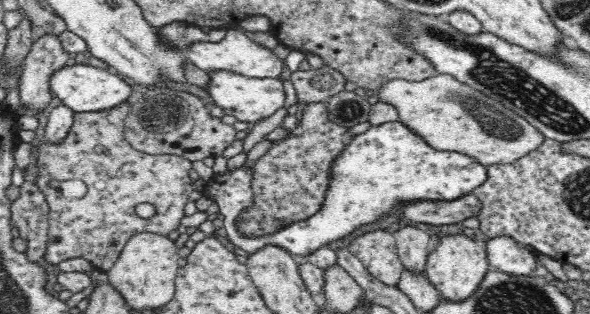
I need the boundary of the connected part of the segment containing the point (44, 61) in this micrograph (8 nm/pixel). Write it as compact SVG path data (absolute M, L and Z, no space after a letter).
M39 31L38 37L32 41L19 77L21 103L29 109L30 114L37 114L52 101L52 94L48 88L50 75L56 69L66 66L68 55L62 47L61 39L55 33Z

